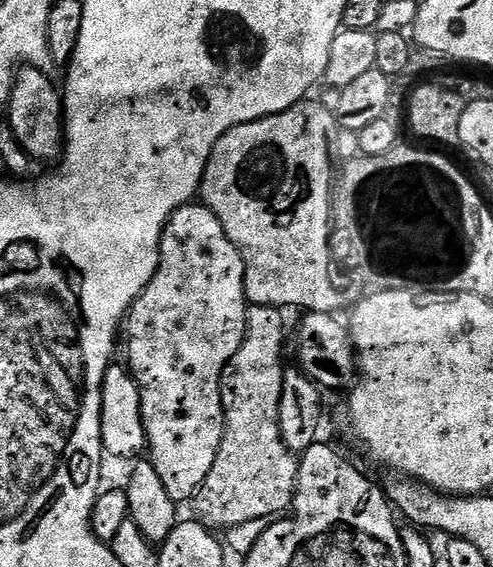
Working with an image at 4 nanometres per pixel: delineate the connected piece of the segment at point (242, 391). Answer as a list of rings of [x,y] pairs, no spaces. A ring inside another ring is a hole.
[[[249,305],[245,310],[245,338],[239,347],[239,351],[235,351],[235,355],[229,360],[221,376],[221,402],[225,412],[225,434],[221,440],[219,455],[215,455],[215,467],[211,467],[211,472],[207,475],[203,487],[197,492],[195,498],[198,513],[196,513],[196,516],[201,524],[208,525],[214,531],[237,529],[240,525],[251,524],[252,521],[262,520],[261,522],[264,522],[266,519],[276,518],[278,515],[284,514],[292,506],[293,494],[297,492],[298,458],[289,450],[287,443],[283,443],[283,435],[279,435],[279,395],[283,395],[283,375],[287,368],[287,362],[281,358],[285,353],[285,315],[282,310],[276,309],[274,305]]]

